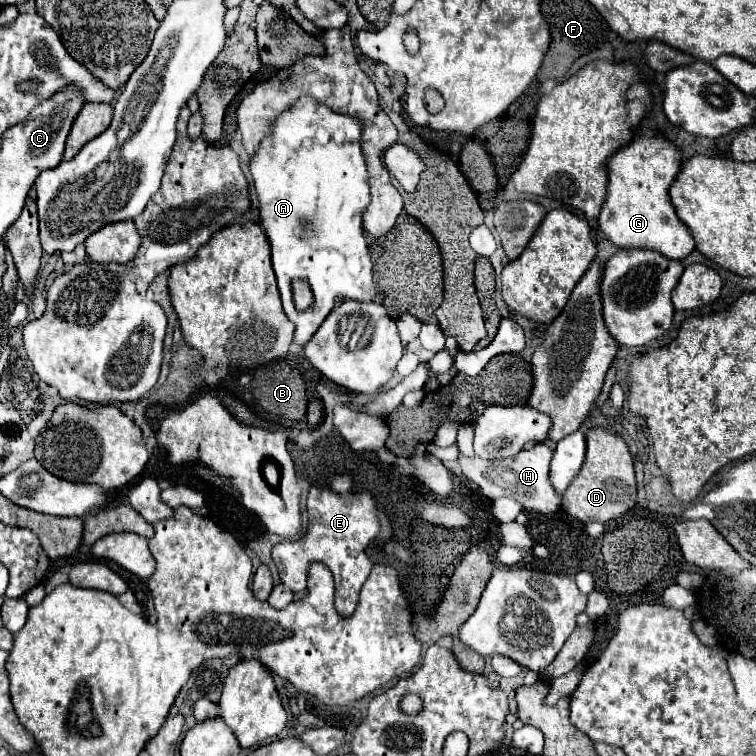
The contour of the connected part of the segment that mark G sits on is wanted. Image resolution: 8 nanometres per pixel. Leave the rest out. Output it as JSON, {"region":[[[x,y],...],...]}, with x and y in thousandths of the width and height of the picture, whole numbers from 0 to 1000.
{"region":[[[853,169],[840,172],[835,188],[819,196],[803,212],[803,259],[792,283],[792,304],[819,328],[858,328],[874,333],[888,344],[901,344],[909,336],[914,336],[919,320],[911,310],[911,302],[896,288],[885,262],[885,249],[898,228],[901,228],[901,201],[885,183],[880,183],[869,172],[864,175]]]}

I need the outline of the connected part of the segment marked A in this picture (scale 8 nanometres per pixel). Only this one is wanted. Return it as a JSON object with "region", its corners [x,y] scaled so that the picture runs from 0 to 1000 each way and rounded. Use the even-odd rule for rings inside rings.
{"region":[[[398,130],[382,146],[377,146],[361,164],[361,175],[345,188],[337,206],[332,206],[332,230],[343,259],[345,299],[358,323],[358,344],[366,362],[374,410],[385,426],[390,426],[390,455],[401,466],[403,452],[414,447],[433,415],[440,410],[446,394],[464,394],[475,399],[496,397],[493,349],[488,323],[480,312],[478,283],[488,270],[485,220],[478,201],[478,164],[467,153],[446,151],[417,130]],[[388,370],[403,370],[414,384],[414,405],[409,410],[390,410],[382,376]]]}

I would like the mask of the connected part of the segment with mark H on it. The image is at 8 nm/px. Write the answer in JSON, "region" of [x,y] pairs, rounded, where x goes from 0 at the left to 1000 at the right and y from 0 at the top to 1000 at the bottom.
{"region":[[[708,587],[702,595],[689,595],[679,606],[665,608],[639,608],[634,603],[615,606],[607,601],[604,611],[615,630],[620,630],[647,659],[676,656],[681,659],[694,675],[713,677],[713,680],[734,680],[742,672],[742,656],[731,648],[726,638],[726,611],[731,606],[731,595],[724,587]]]}

